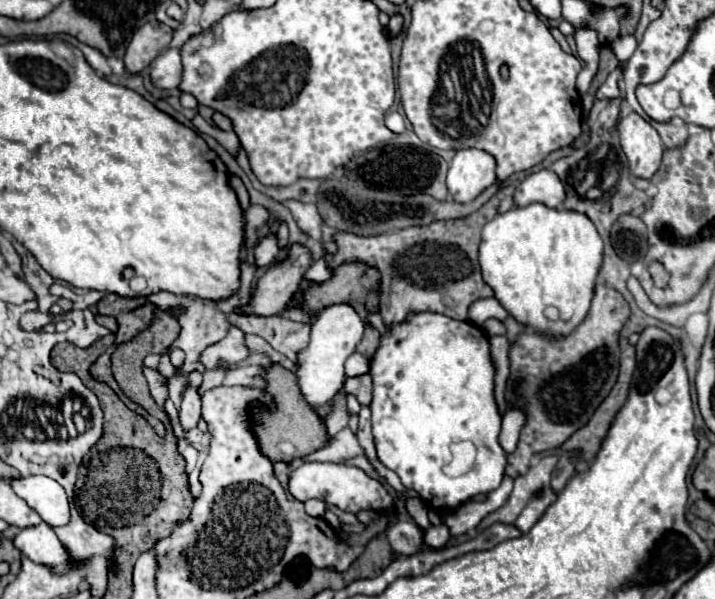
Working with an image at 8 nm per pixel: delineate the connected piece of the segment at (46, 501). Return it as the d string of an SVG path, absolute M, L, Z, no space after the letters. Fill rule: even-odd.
M29 476L11 480L17 496L21 496L51 526L65 526L71 518L65 490L47 476Z

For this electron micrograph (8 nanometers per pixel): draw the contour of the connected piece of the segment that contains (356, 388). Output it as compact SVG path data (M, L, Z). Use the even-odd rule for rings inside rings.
M359 376L359 378L347 378L345 380L345 392L355 394L361 404L371 402L371 376Z

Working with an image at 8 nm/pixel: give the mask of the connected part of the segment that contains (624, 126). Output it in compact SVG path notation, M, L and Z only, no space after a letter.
M631 112L619 122L619 140L629 158L631 174L649 180L661 166L663 142L659 132L637 112Z

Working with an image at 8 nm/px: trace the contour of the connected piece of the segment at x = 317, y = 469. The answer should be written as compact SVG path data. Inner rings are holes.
M307 462L299 466L289 480L287 490L301 502L309 498L319 498L331 506L337 506L339 510L345 512L359 512L359 510L375 510L375 512L385 512L393 508L393 496L387 492L387 488L365 474L361 468L355 468L351 464L321 464L321 462Z

